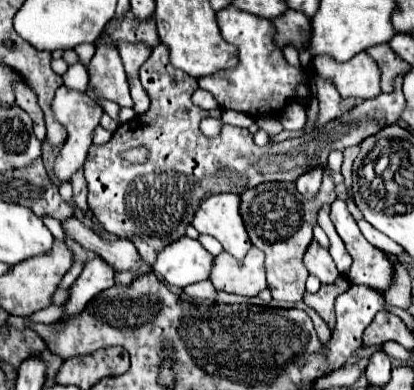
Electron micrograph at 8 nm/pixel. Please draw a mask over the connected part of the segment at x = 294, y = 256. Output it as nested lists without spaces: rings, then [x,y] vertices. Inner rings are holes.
[[[324,173],[322,187],[316,197],[306,199],[298,193],[296,183],[292,181],[270,181],[260,183],[254,189],[246,189],[240,195],[240,215],[246,227],[246,233],[254,247],[266,255],[266,279],[268,289],[276,301],[302,301],[306,291],[308,271],[302,265],[302,255],[312,243],[312,229],[318,225],[318,211],[324,205],[336,201],[334,181]]]

